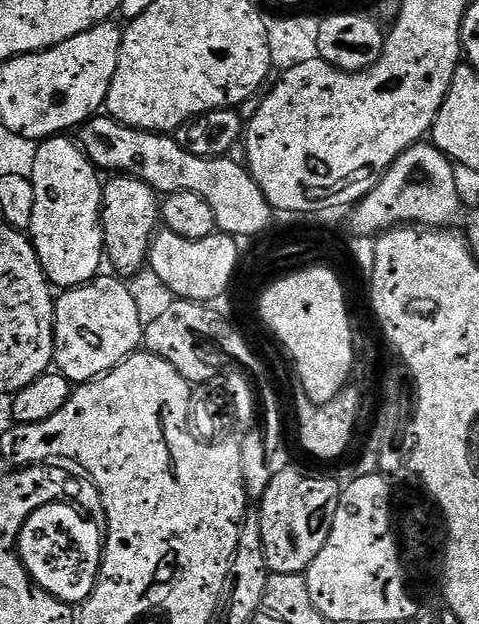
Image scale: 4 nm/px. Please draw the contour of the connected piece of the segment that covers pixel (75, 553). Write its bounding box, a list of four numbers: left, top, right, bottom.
[16,501,105,605]

